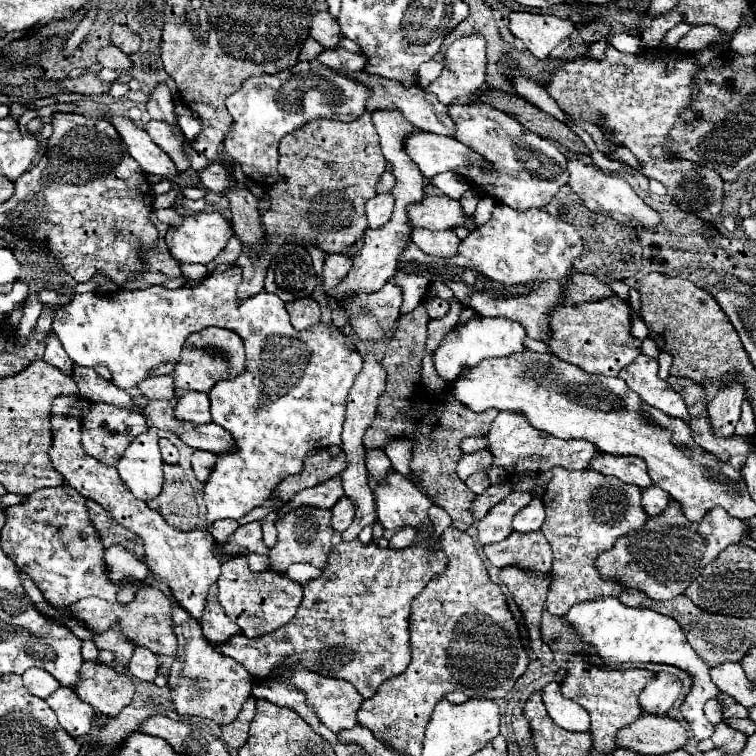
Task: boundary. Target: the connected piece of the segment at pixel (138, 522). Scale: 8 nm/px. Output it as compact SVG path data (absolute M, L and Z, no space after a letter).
M52 415L50 423L52 423L52 445L48 451L50 451L50 459L54 461L54 469L62 475L64 483L74 487L82 497L100 503L106 511L110 511L114 515L114 519L118 523L122 523L122 527L128 527L130 531L134 531L136 535L140 535L144 539L144 547L146 547L144 561L148 567L148 577L142 581L136 579L134 583L124 585L116 593L116 601L120 605L126 605L134 599L136 591L150 587L150 581L160 581L160 583L168 585L176 603L186 613L190 613L196 621L200 621L204 605L206 605L208 589L220 577L220 563L218 563L218 559L214 559L214 537L210 535L210 531L194 529L190 533L184 533L184 531L178 531L172 525L168 525L158 511L150 509L144 501L130 495L130 491L128 491L126 483L122 483L116 467L96 461L82 449L80 421L66 419L64 415Z

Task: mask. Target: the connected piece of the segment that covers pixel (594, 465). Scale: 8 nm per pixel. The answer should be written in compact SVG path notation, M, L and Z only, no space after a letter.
M598 453L590 459L590 469L600 471L602 475L610 475L610 477L618 477L624 483L632 483L636 487L650 487L652 479L646 471L646 463L642 463L642 459L634 459L634 457L614 457L614 455L604 455Z

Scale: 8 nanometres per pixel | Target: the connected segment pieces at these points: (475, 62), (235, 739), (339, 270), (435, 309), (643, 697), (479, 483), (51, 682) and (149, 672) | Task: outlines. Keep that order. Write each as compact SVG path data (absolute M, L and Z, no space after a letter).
M470 35L454 41L446 51L446 67L436 81L432 81L426 91L434 93L440 103L452 105L456 99L472 95L486 81L486 41L482 35Z
M250 697L244 703L238 719L234 723L230 723L228 727L222 727L224 743L234 747L234 749L240 749L248 741L248 729L250 729L250 723L252 723L254 715L256 715L256 699Z
M336 253L336 255L326 255L324 259L324 271L322 271L322 285L324 291L332 291L338 281L342 281L342 277L346 275L346 271L350 271L352 267L352 259L348 255Z
M434 297L434 299L428 299L424 303L430 319L442 319L446 313L448 313L448 301L440 299L440 297Z
M656 673L654 681L650 681L642 689L638 703L644 713L664 715L678 697L680 697L680 681L674 679L674 675L670 673Z
M478 471L476 475L470 475L470 477L468 477L466 485L478 495L478 493L482 493L482 491L490 485L490 481L488 481L488 475L486 475L484 471Z
M40 667L28 669L28 671L22 675L22 681L24 681L24 687L26 687L32 695L36 695L36 697L40 697L40 699L46 699L48 695L52 695L52 693L60 687L60 683L58 683L50 673L42 671Z
M136 647L134 649L134 655L130 659L130 673L140 679L140 681L146 681L146 683L152 683L158 675L158 669L160 669L160 659L158 655L154 655L152 651L148 651L146 647Z

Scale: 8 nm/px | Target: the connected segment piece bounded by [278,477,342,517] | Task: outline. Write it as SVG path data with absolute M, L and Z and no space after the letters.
M332 477L316 487L304 489L298 495L294 495L286 505L278 509L278 517L298 509L298 507L316 507L316 509L330 509L334 503L342 497L342 479Z

